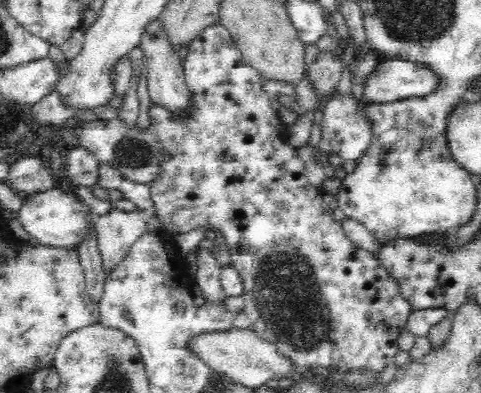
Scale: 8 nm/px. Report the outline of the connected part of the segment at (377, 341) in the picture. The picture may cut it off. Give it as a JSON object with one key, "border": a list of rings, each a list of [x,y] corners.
{"border":[[[215,23],[206,27],[200,37],[188,44],[189,51],[185,61],[182,64],[184,77],[191,96],[193,96],[194,113],[193,118],[185,122],[175,122],[163,108],[157,105],[151,105],[149,108],[149,118],[151,127],[155,126],[159,141],[163,142],[165,151],[168,151],[163,159],[163,171],[161,178],[151,183],[151,198],[153,198],[153,212],[163,222],[164,230],[169,234],[182,234],[193,229],[204,227],[209,230],[216,229],[223,235],[225,245],[231,256],[230,265],[237,270],[237,273],[243,280],[243,295],[245,315],[251,322],[252,331],[261,339],[272,343],[277,351],[283,356],[293,360],[293,363],[299,368],[311,369],[342,369],[349,371],[364,370],[367,373],[377,373],[379,375],[391,361],[394,361],[397,351],[399,351],[399,334],[408,330],[408,319],[411,315],[411,303],[401,294],[399,282],[391,276],[391,272],[381,264],[379,258],[369,250],[361,249],[355,242],[351,241],[342,223],[335,221],[332,210],[323,203],[324,193],[309,185],[306,177],[307,166],[298,156],[297,150],[291,147],[284,140],[285,124],[280,120],[278,111],[273,108],[273,101],[264,92],[264,83],[259,73],[245,65],[241,51],[235,46],[229,30],[221,23]]]}

